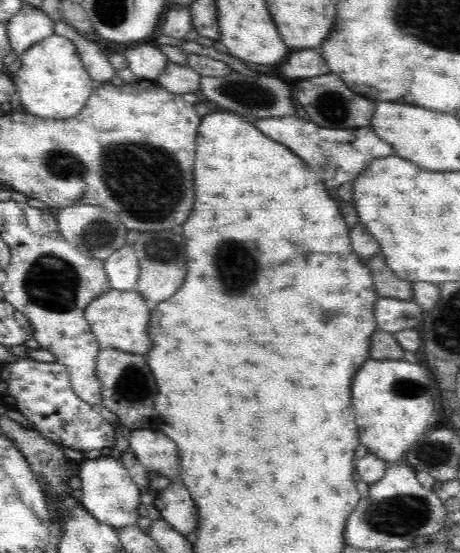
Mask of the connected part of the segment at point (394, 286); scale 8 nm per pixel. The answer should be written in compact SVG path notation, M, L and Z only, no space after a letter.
M371 256L372 259L366 261L366 265L370 268L371 278L376 287L377 295L382 297L392 297L408 301L413 299L413 282L400 279L392 269L388 268L384 256Z

